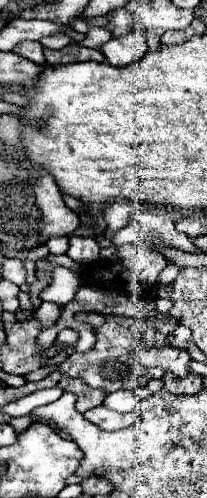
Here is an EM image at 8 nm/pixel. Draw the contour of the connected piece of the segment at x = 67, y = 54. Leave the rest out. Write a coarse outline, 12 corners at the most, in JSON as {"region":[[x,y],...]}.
{"region":[[78,42],[62,50],[44,50],[46,64],[104,62],[100,50]]}

